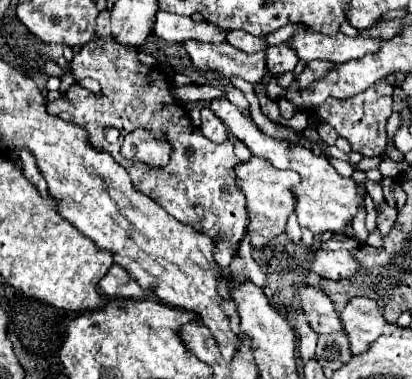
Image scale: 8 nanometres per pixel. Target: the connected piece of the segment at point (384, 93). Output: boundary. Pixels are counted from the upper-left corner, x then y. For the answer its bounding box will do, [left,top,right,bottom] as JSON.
[310,81,394,157]

